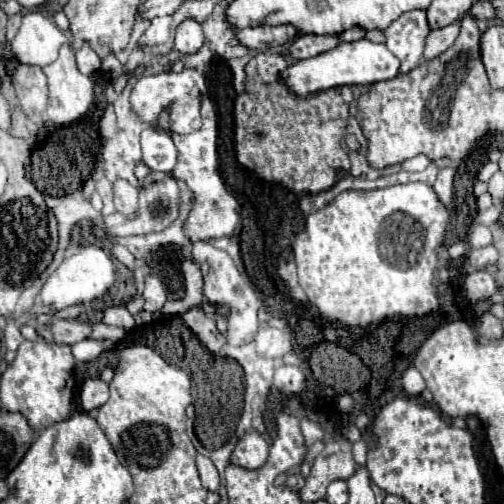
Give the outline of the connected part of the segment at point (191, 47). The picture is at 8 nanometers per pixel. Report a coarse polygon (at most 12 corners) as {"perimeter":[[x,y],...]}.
{"perimeter":[[186,20],[176,30],[174,48],[194,54],[204,44],[202,26]]}

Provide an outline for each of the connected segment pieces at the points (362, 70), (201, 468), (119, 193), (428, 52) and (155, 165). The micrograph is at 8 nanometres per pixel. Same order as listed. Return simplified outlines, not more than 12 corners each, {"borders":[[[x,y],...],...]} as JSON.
{"borders":[[[366,38],[278,72],[296,98],[390,80],[398,58]],[[198,454],[202,484],[218,492],[220,474],[208,456]],[[114,182],[114,204],[122,216],[138,214],[138,188]],[[458,22],[432,30],[424,58],[446,52],[458,38]],[[148,126],[140,136],[142,160],[170,172],[178,150],[168,134]]]}

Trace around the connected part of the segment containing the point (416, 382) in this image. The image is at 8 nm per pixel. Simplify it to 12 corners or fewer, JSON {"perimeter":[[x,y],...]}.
{"perimeter":[[414,366],[402,374],[408,396],[420,396],[426,388],[422,374]]}

